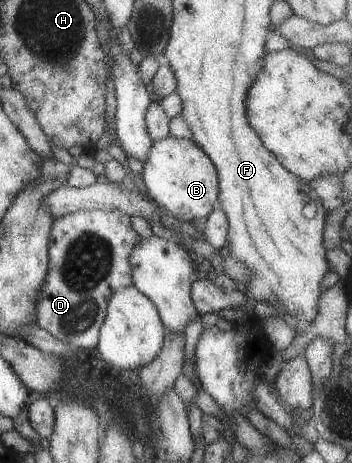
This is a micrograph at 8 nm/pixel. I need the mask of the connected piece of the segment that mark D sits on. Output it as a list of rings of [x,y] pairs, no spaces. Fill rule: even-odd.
[[[80,210],[56,217],[48,241],[48,273],[36,297],[36,326],[70,347],[96,347],[110,297],[134,283],[130,255],[138,243],[132,217],[122,211]]]

